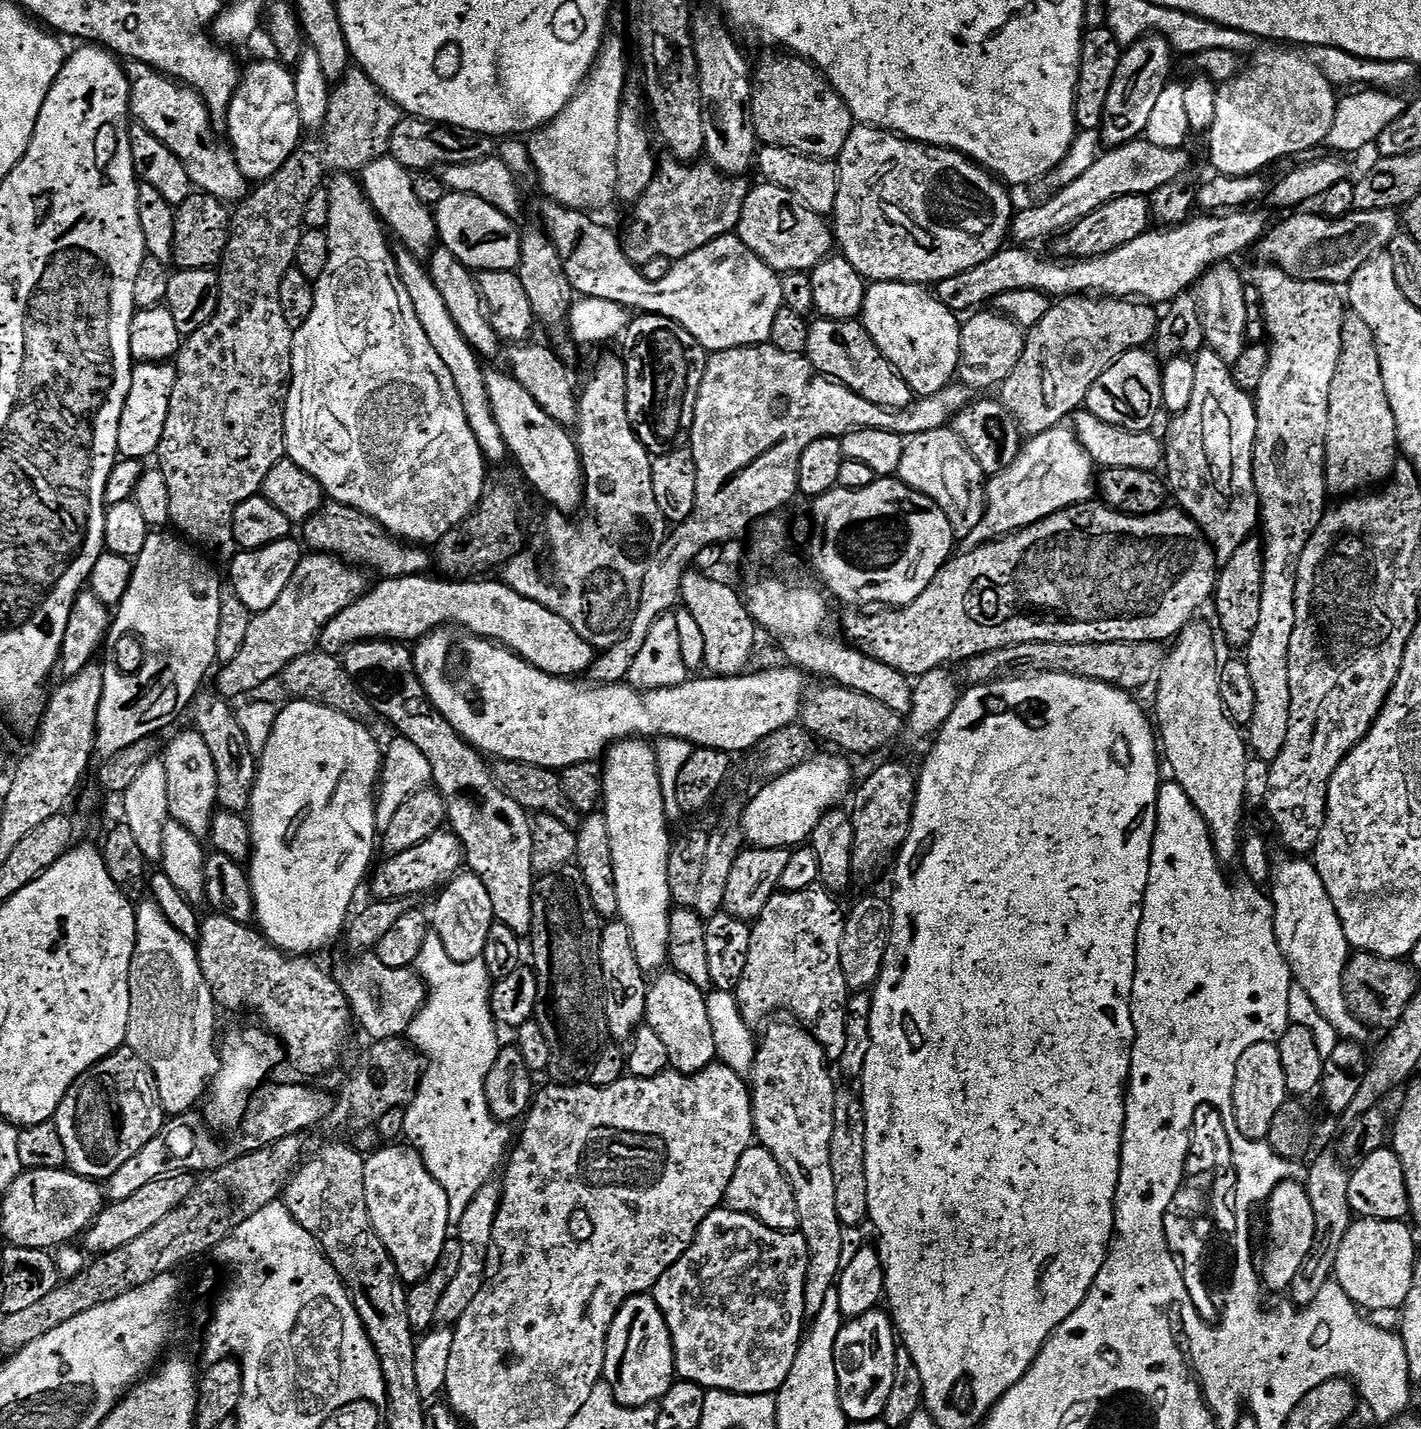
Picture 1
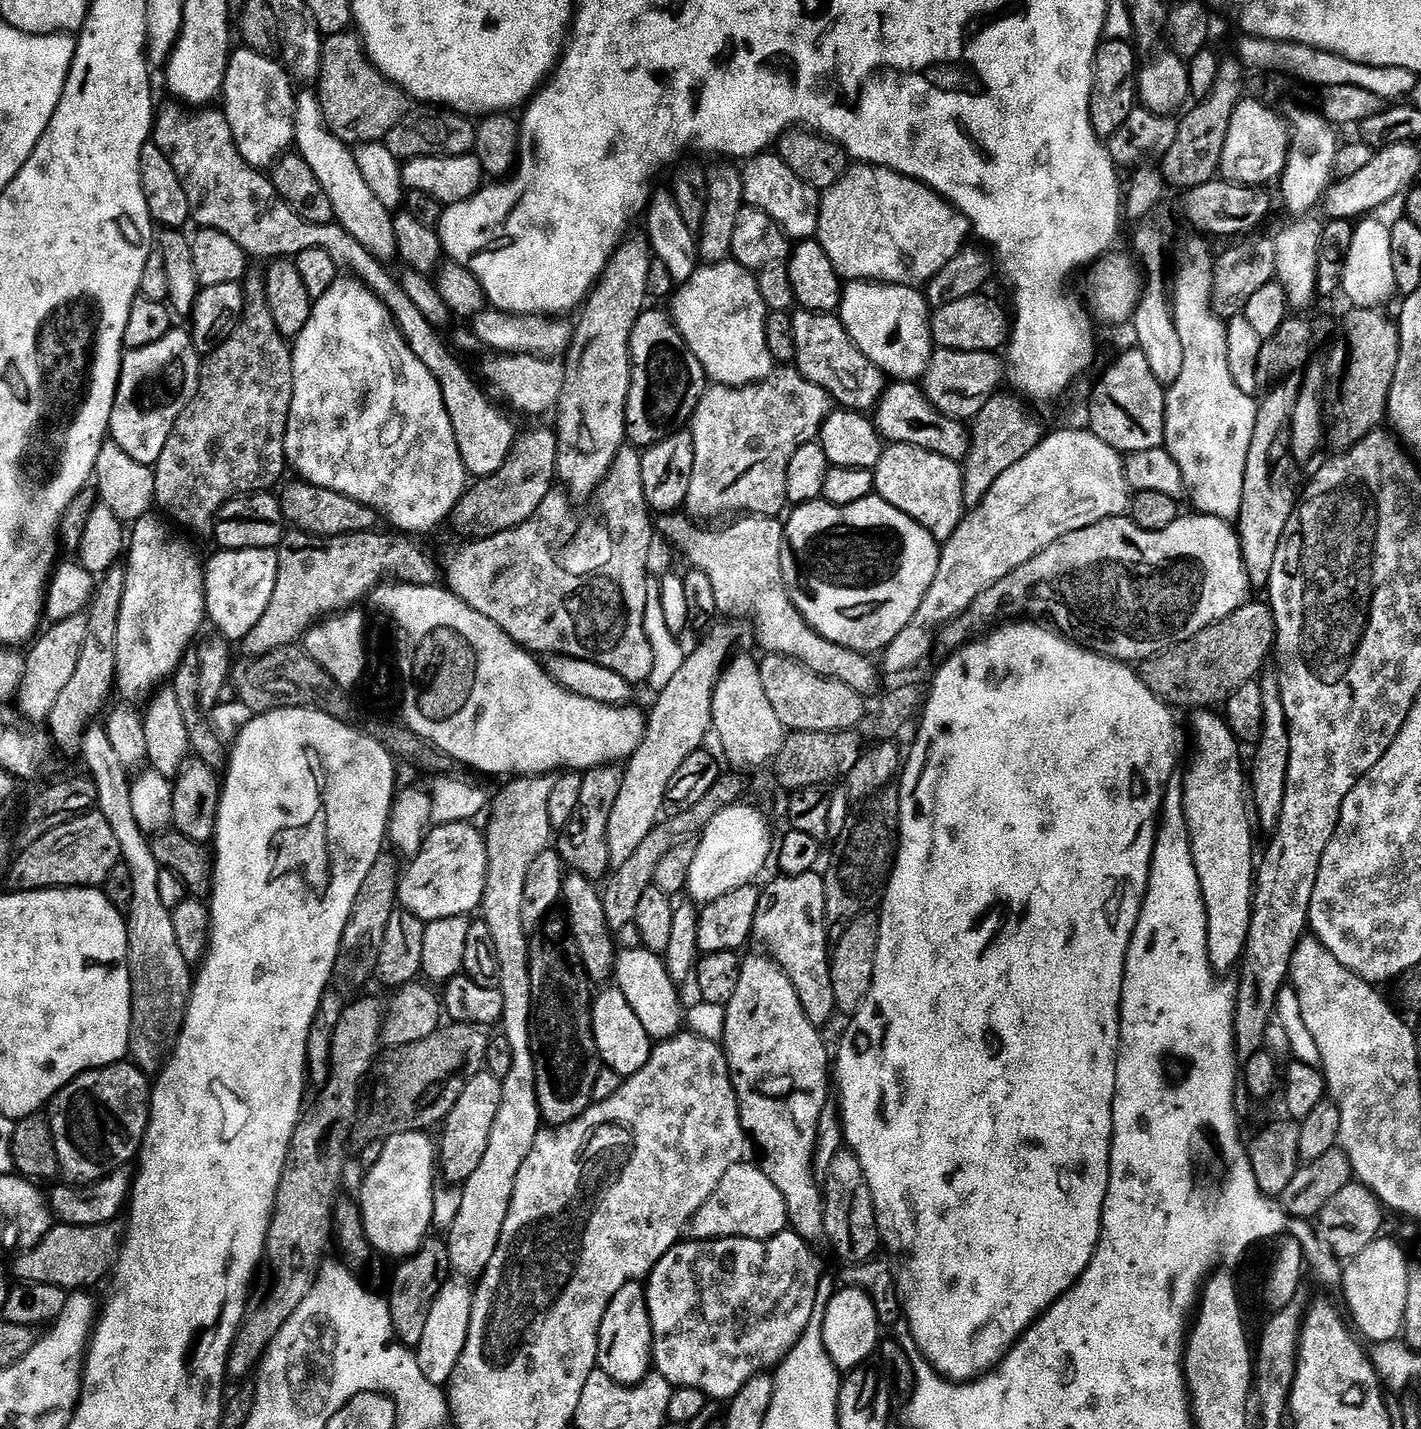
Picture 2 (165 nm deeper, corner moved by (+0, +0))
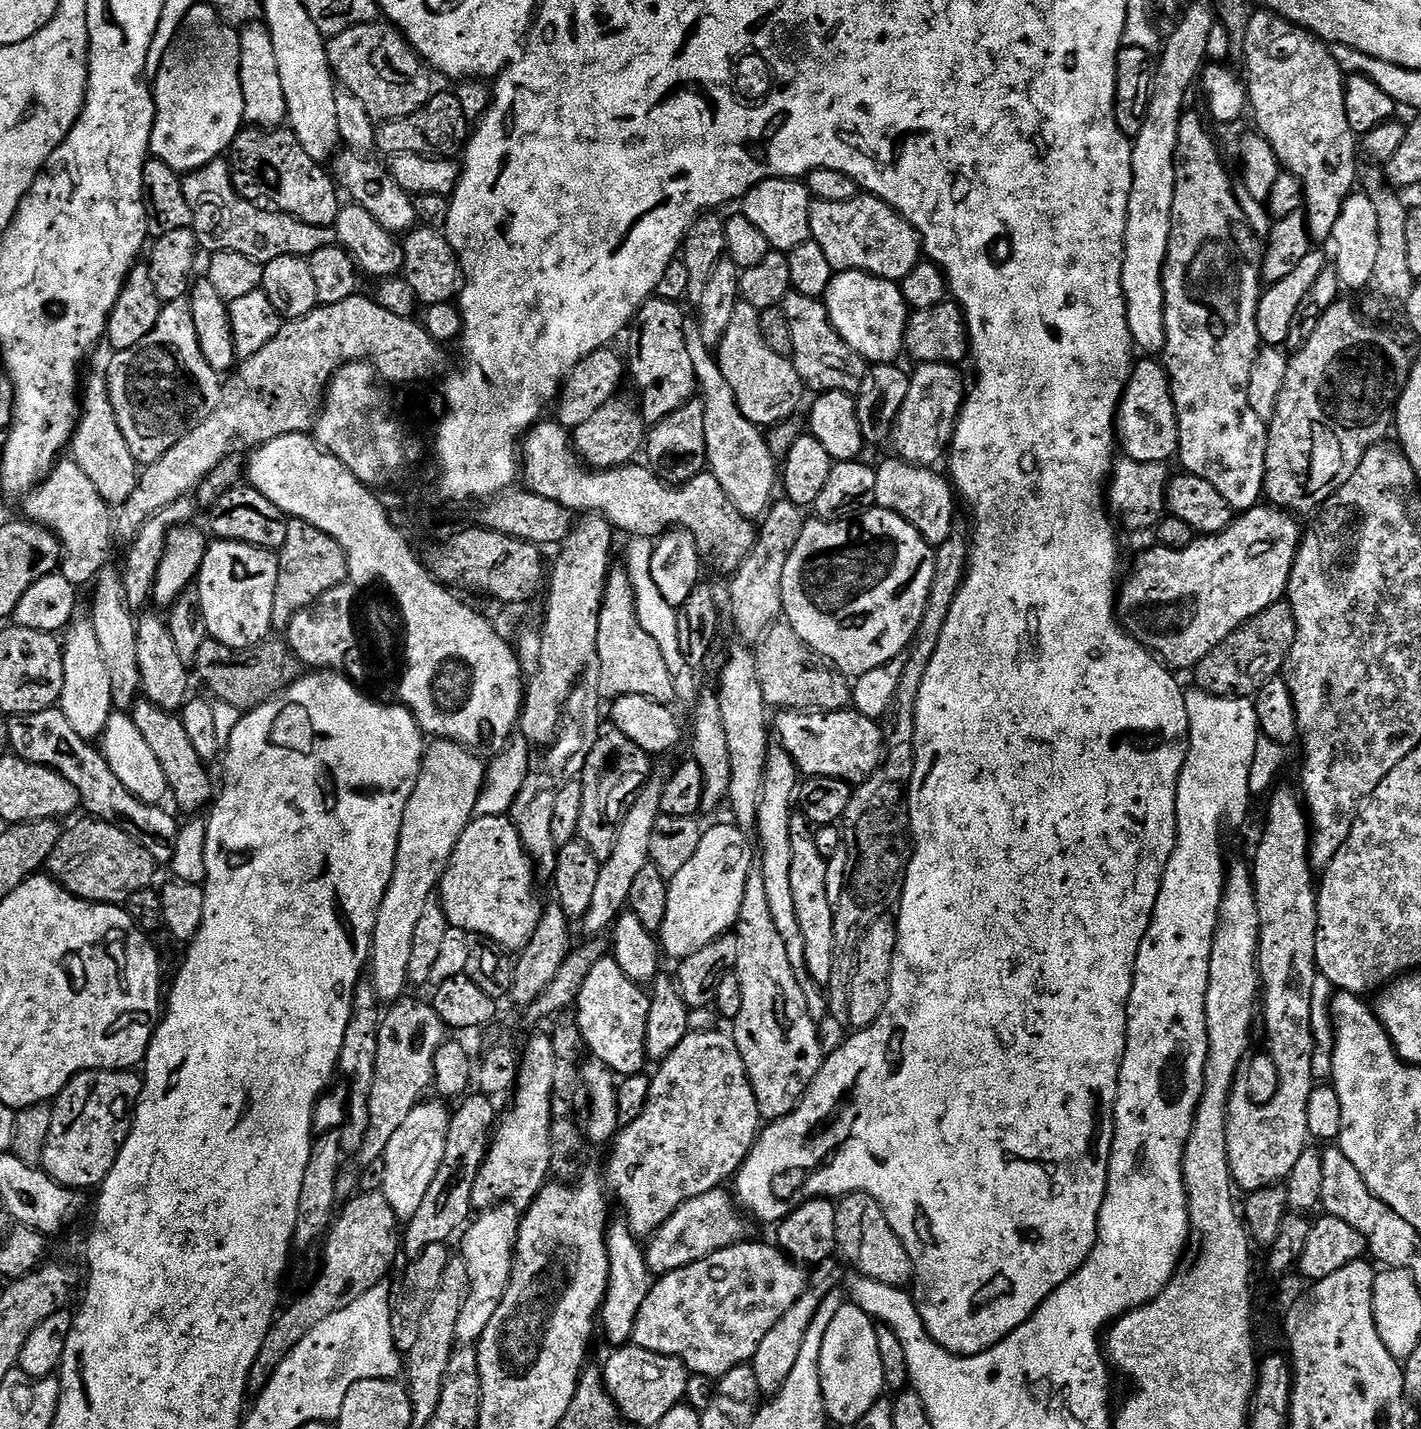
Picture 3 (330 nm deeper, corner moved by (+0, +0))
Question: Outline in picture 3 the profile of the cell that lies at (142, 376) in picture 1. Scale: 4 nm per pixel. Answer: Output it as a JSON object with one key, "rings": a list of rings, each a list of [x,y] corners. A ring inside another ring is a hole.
{"rings":[[[187,299],[175,300],[163,305],[160,309],[158,326],[150,330],[150,334],[142,344],[130,350],[122,350],[111,357],[112,365],[106,371],[108,393],[114,406],[114,414],[118,418],[118,426],[122,434],[126,434],[126,442],[134,454],[137,465],[147,466],[158,462],[166,450],[170,450],[193,428],[203,424],[210,414],[222,402],[222,380],[216,371],[202,358],[202,350],[198,346],[198,334],[194,334],[194,314],[191,303]]]}

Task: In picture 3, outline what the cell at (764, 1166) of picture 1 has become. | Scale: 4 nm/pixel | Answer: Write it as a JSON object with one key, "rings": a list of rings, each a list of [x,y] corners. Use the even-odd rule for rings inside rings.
{"rings":[[[723,1187],[710,1190],[698,1198],[688,1200],[659,1230],[652,1233],[646,1244],[648,1270],[659,1278],[679,1268],[690,1266],[723,1248],[731,1248],[745,1239],[741,1213],[733,1197],[724,1193]],[[733,1204],[733,1205],[732,1205]],[[737,1212],[737,1213],[736,1213]],[[740,1215],[740,1216],[739,1216]],[[649,1243],[649,1244],[648,1244]]]}

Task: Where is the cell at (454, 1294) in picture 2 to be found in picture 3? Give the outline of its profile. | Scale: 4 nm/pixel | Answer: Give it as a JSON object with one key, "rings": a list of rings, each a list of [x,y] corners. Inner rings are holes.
{"rings":[[[499,1206],[481,1211],[463,1233],[465,1236],[462,1259],[468,1271],[468,1291],[464,1294],[464,1305],[456,1323],[456,1339],[461,1345],[475,1345],[483,1337],[486,1326],[490,1326],[490,1318],[494,1318],[494,1310],[498,1310],[506,1294],[506,1286],[512,1277],[517,1227],[516,1208]]]}

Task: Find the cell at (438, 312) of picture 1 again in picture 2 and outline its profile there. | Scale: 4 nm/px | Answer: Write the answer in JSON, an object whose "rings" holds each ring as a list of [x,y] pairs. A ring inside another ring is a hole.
{"rings":[[[302,90],[297,93],[295,130],[295,147],[298,149],[300,157],[309,164],[311,170],[317,176],[323,195],[327,196],[329,202],[332,203],[334,217],[340,227],[345,228],[345,230],[350,233],[363,248],[367,248],[377,260],[388,262],[388,259],[394,254],[397,255],[398,252],[393,213],[388,213],[388,209],[390,209],[389,205],[375,193],[372,185],[365,178],[364,170],[359,168],[358,162],[356,161],[355,151],[328,126],[327,119],[324,115],[323,104],[315,91],[303,92]]]}

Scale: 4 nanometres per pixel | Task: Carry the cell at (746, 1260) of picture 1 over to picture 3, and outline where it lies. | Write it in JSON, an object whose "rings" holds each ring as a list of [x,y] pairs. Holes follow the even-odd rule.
{"rings":[[[748,1243],[733,1244],[731,1248],[718,1250],[690,1266],[659,1277],[649,1287],[646,1302],[642,1302],[638,1310],[631,1343],[647,1352],[680,1360],[689,1373],[697,1376],[719,1378],[730,1370],[747,1365],[762,1338],[770,1334],[774,1324],[810,1287],[808,1272],[790,1260],[779,1247]]]}

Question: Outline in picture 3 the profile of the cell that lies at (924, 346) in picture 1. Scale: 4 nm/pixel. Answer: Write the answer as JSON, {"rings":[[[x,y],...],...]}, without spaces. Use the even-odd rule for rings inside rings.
{"rings":[[[837,272],[828,283],[826,307],[834,330],[861,360],[872,366],[899,361],[899,356],[904,352],[904,332],[910,319],[910,309],[900,293],[899,283],[879,280],[866,272]]]}

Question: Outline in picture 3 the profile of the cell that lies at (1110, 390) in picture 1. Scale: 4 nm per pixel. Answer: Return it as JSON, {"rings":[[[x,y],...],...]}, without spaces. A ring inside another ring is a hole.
{"rings":[[[1144,358],[1144,361],[1137,363],[1133,367],[1132,375],[1128,378],[1128,384],[1124,387],[1124,395],[1120,397],[1120,406],[1116,414],[1116,430],[1118,433],[1118,444],[1122,449],[1124,447],[1123,455],[1130,460],[1137,460],[1139,464],[1163,464],[1169,463],[1168,459],[1175,457],[1180,450],[1180,427],[1178,426],[1178,418],[1176,417],[1176,407],[1172,401],[1172,386],[1168,379],[1168,373],[1163,367],[1160,368],[1155,364],[1155,359]]]}

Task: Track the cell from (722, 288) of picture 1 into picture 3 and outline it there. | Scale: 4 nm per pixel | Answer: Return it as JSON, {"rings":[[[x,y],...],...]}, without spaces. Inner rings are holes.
{"rings":[[[740,302],[718,349],[721,373],[726,376],[742,414],[754,425],[775,426],[791,421],[800,404],[802,381],[787,356],[774,354],[762,338],[760,312]]]}

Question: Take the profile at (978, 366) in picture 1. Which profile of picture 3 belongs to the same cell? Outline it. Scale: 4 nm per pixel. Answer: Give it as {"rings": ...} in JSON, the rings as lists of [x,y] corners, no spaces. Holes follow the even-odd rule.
{"rings":[[[921,364],[911,373],[910,379],[908,381],[908,389],[906,390],[906,402],[902,402],[902,410],[898,414],[896,419],[896,425],[892,427],[892,438],[890,441],[891,447],[896,447],[895,455],[899,459],[903,460],[905,464],[911,464],[913,466],[936,466],[936,463],[943,461],[945,459],[946,453],[949,451],[950,445],[952,443],[952,435],[956,432],[956,419],[960,416],[960,408],[963,406],[966,399],[966,380],[960,377],[960,368],[950,365],[950,364]]]}

